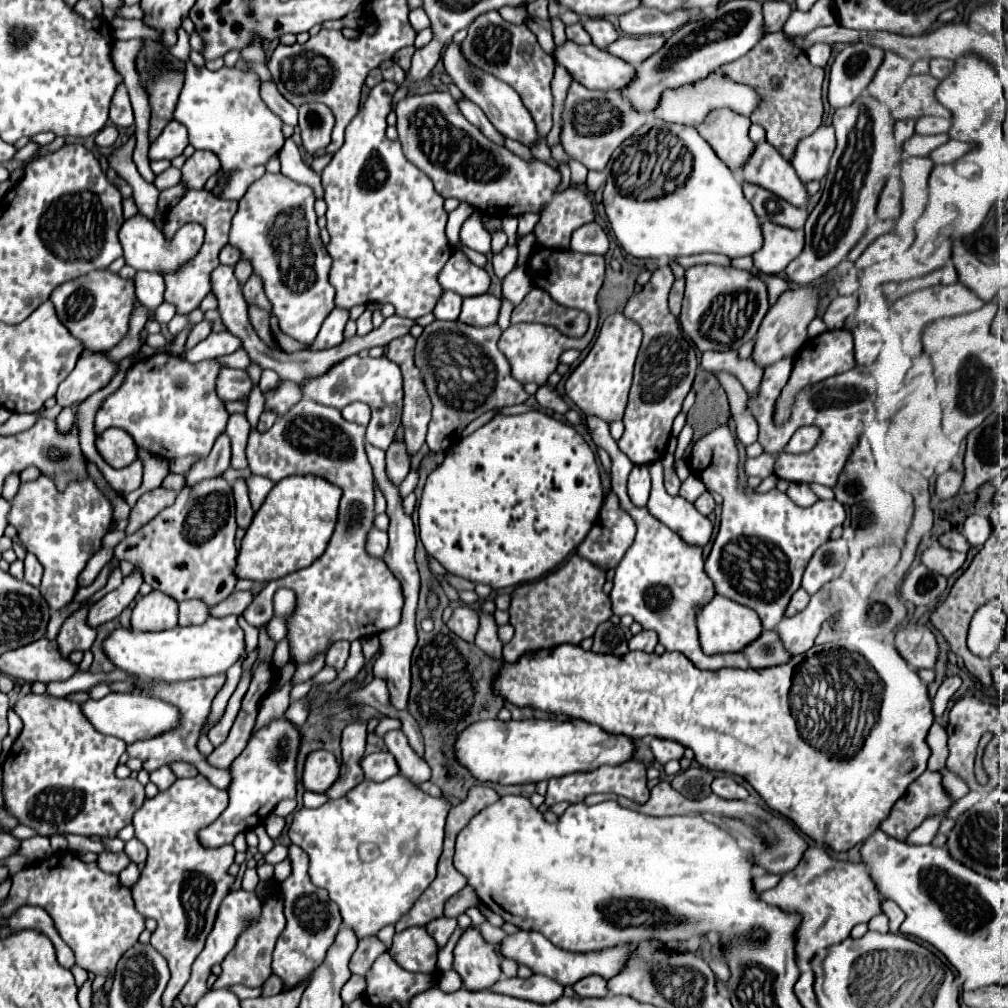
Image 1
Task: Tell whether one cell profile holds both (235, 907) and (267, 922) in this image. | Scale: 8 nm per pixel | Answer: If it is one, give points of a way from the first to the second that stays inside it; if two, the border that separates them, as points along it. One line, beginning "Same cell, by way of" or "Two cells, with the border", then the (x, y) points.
Two cells, with the border (221, 964), (223, 958), (233, 949), (238, 935), (241, 933), (241, 930), (244, 930), (247, 922), (260, 916), (261, 902)

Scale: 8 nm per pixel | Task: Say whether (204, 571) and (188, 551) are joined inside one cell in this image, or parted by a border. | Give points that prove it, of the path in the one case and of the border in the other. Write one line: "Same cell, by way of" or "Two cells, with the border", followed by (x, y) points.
Same cell, by way of (197, 560)

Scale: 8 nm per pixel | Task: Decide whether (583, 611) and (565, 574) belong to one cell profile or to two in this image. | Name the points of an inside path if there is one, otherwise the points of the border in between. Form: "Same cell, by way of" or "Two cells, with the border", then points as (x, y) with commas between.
Same cell, by way of (570, 595)

